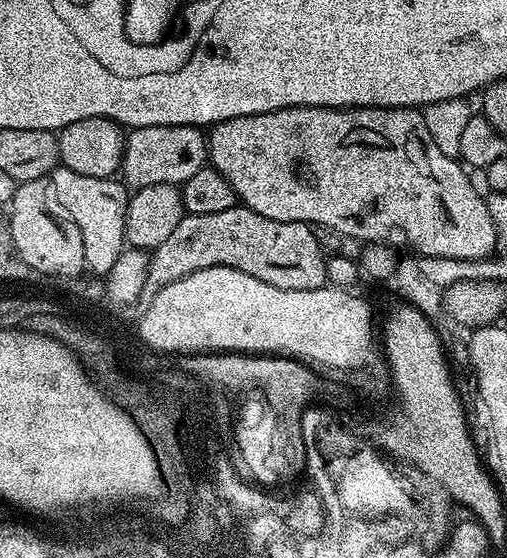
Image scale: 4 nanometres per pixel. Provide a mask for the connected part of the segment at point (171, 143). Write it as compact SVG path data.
M196 124L134 128L125 138L119 176L133 190L160 184L180 186L191 178L191 174L199 174L199 170L206 167L208 158L209 141L206 133Z

